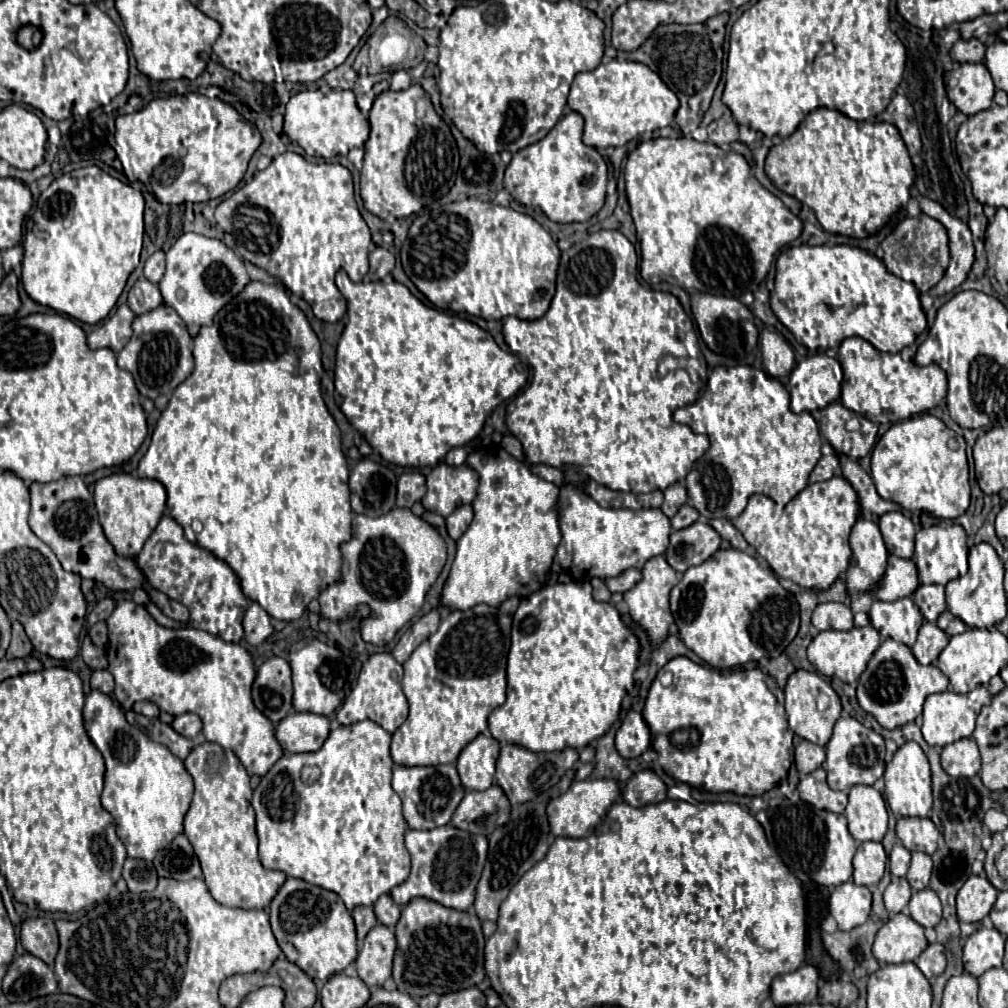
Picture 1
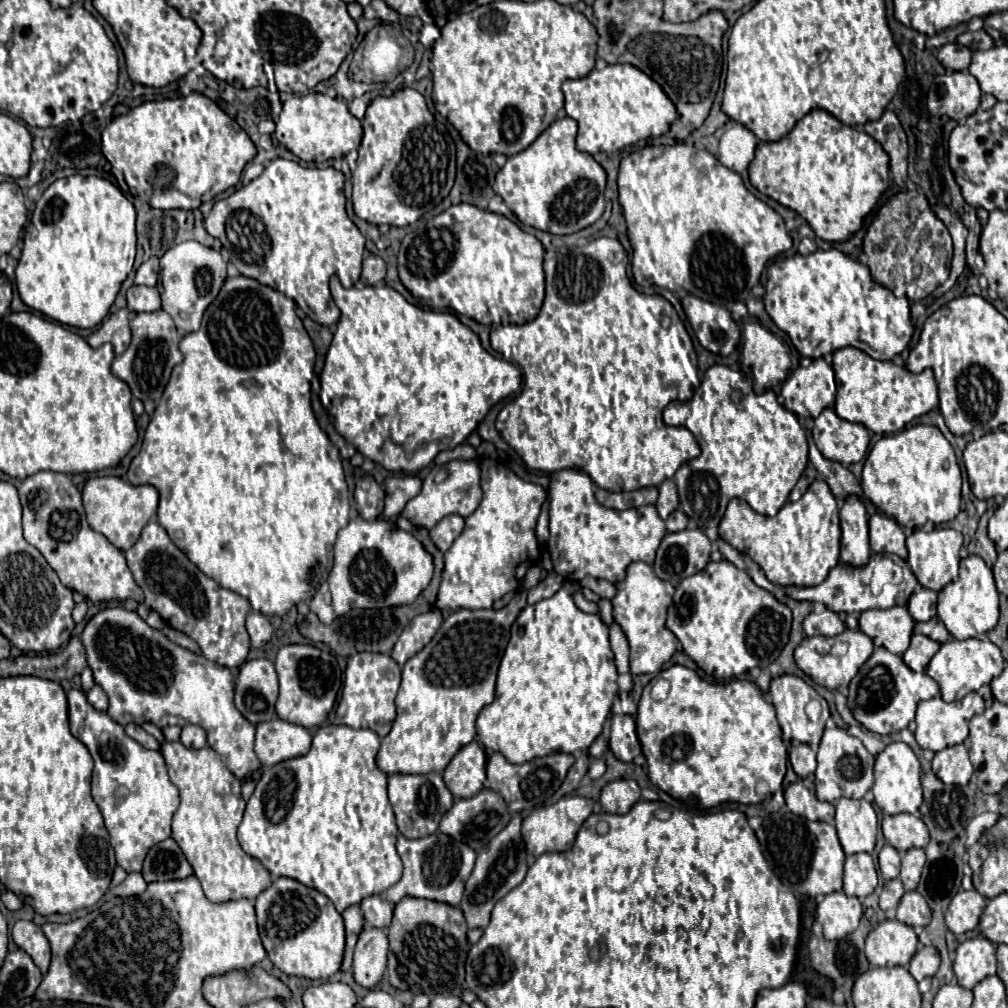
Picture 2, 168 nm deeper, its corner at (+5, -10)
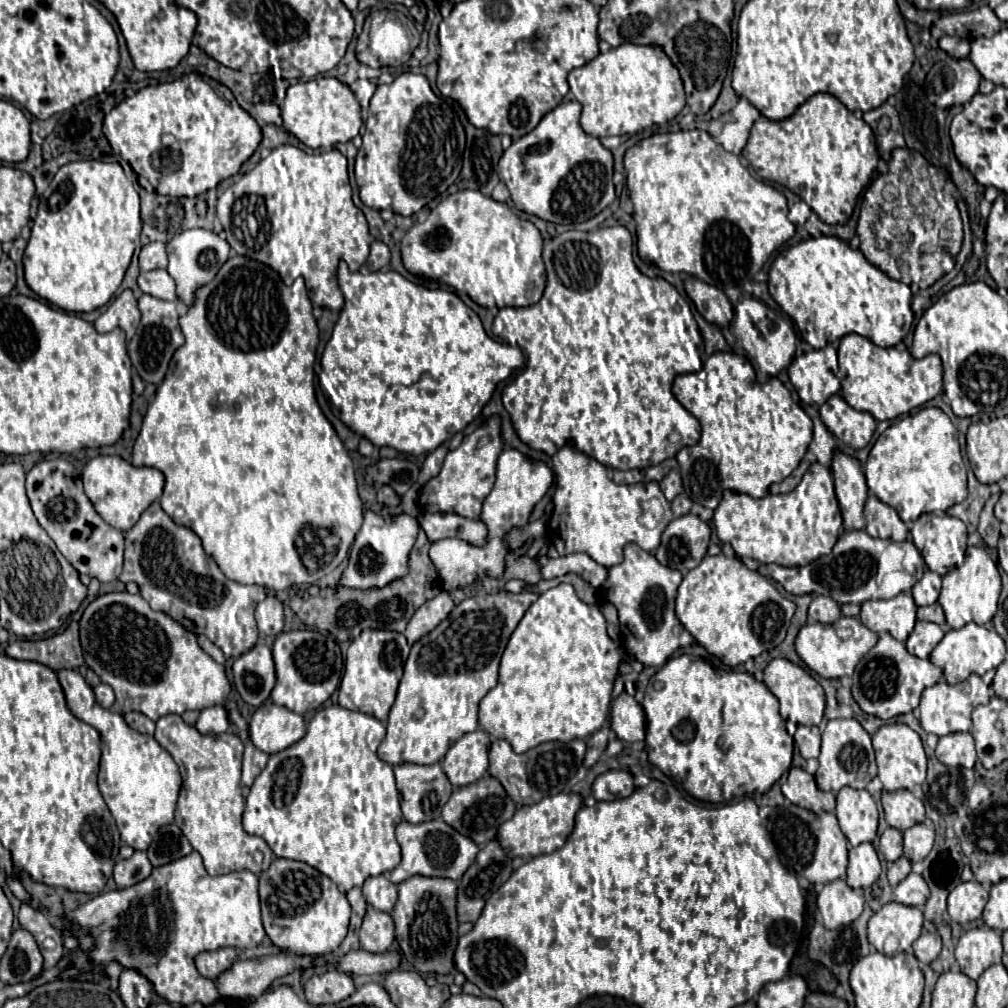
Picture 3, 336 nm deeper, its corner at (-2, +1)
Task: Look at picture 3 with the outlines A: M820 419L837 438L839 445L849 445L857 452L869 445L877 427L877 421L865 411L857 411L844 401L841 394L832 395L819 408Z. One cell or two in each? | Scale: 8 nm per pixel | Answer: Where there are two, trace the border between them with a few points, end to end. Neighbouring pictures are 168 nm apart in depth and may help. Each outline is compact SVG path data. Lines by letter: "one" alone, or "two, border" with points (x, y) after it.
A: one

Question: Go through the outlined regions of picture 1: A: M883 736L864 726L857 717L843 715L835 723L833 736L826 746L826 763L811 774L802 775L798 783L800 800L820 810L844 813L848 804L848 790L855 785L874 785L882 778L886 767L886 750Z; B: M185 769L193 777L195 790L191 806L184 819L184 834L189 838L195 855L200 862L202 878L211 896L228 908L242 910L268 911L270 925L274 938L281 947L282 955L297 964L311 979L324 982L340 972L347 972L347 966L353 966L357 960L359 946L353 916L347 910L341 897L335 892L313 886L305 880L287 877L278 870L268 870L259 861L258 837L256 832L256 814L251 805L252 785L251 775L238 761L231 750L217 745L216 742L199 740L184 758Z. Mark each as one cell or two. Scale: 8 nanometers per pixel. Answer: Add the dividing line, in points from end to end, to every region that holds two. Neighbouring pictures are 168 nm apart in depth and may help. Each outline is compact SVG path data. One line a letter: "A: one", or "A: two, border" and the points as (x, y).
A: two, border (822, 768), (826, 772), (827, 784), (832, 789), (844, 790), (846, 792)
B: two, border (287, 877), (276, 891), (267, 909)

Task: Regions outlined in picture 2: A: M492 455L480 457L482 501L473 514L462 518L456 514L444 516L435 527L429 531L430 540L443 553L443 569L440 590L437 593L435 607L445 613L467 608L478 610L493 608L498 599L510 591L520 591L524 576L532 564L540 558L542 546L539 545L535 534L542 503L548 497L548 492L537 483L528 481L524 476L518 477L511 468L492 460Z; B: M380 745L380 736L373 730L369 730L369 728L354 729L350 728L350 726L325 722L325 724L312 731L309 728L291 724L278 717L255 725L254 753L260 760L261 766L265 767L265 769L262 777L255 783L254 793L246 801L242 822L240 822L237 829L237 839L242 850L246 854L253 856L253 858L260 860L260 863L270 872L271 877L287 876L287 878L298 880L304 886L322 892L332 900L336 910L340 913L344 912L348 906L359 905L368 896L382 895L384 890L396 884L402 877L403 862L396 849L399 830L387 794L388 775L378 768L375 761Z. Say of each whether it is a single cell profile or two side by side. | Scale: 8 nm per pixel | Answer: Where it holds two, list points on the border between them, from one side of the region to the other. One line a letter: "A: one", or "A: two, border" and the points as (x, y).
A: two, border (465, 519), (463, 529), (443, 553)
B: two, border (313, 731), (311, 745), (305, 753), (283, 759), (265, 768)

